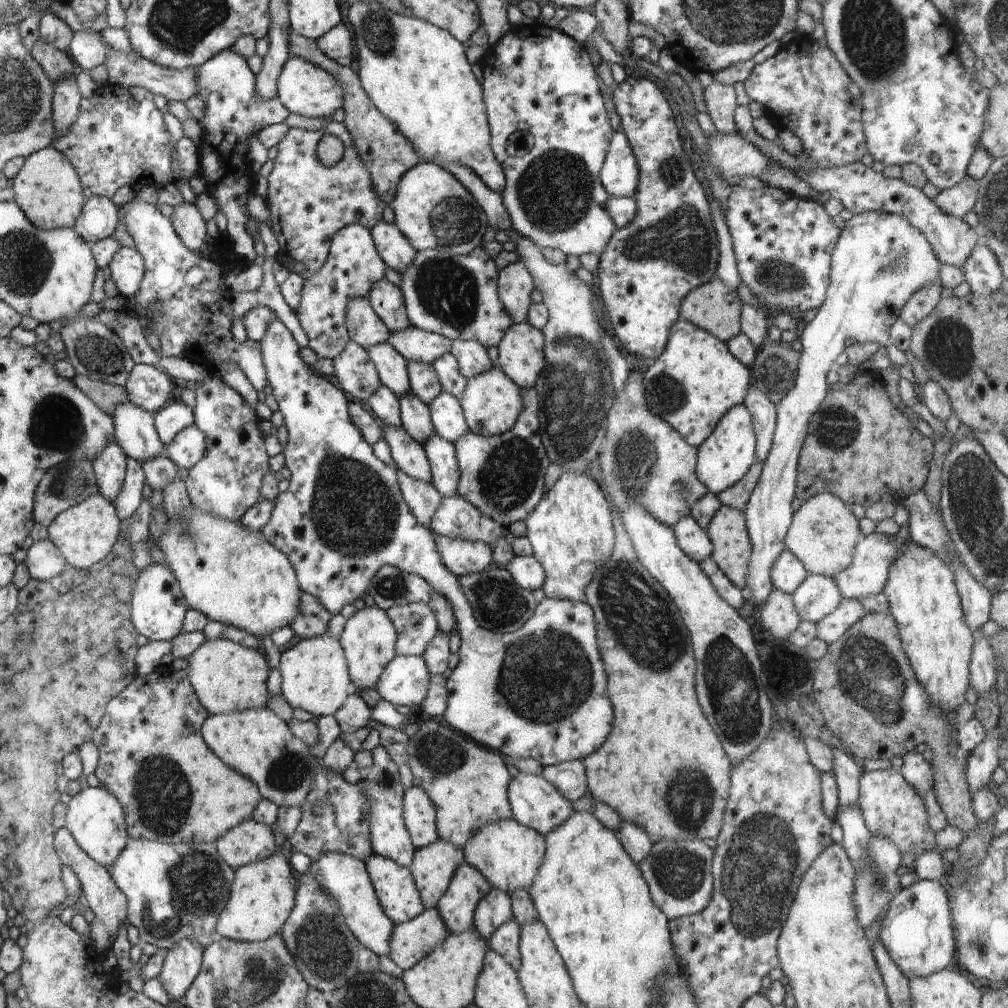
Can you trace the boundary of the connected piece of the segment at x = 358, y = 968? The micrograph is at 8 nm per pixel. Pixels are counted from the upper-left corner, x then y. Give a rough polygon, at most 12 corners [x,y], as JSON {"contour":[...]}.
{"contour":[[306,872],[285,941],[308,986],[327,997],[380,957],[352,934]]}

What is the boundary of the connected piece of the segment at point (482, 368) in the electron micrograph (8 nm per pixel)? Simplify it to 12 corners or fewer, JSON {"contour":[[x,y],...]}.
{"contour":[[451,340],[465,379],[492,368],[487,349],[478,341]]}

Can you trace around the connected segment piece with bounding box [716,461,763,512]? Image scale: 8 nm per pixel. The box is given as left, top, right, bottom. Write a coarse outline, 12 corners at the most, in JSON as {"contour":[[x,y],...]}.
{"contour":[[755,461],[742,480],[716,496],[744,512],[762,474]]}

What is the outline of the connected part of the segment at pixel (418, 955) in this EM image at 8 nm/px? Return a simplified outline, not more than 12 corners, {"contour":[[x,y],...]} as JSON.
{"contour":[[437,908],[394,924],[390,958],[412,968],[450,936]]}

